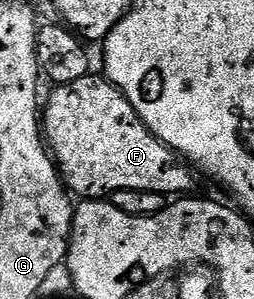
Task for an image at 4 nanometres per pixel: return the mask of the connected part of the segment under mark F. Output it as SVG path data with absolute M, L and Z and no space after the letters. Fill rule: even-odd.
M88 74L72 84L52 87L51 97L48 100L46 97L41 108L43 135L68 193L83 200L102 200L121 190L149 190L171 198L190 193L187 191L194 186L196 173L147 129L120 88L102 75L95 75Z

